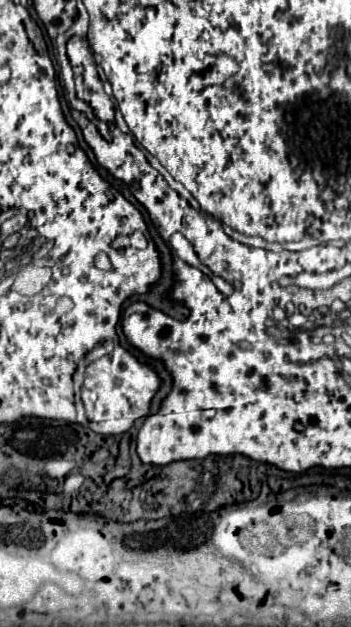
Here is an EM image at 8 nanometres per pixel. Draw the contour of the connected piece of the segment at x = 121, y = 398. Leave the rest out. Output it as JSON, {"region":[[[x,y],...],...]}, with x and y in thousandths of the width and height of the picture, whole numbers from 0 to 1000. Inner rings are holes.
{"region":[[[325,553],[308,569],[262,579],[262,585],[251,585],[245,592],[231,635],[251,662],[251,679],[291,694],[342,694],[362,689],[387,668],[422,662],[427,640],[456,617],[462,604],[433,582],[399,579],[376,563],[359,563],[359,557],[348,553]]]}

